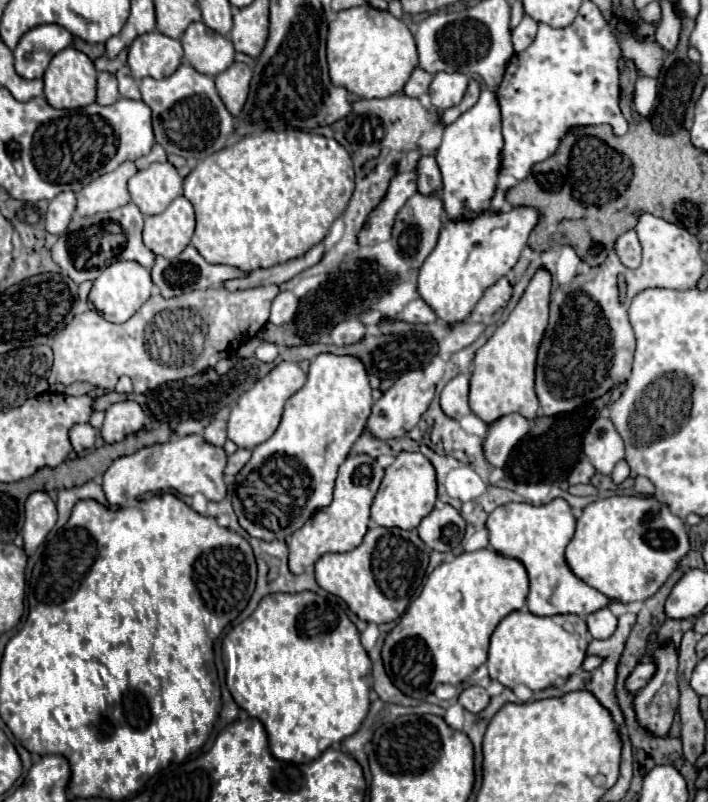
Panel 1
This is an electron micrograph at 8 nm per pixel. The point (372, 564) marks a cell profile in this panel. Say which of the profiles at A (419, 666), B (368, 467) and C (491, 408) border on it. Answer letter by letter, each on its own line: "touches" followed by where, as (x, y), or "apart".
A: touches (410, 602)
B: touches (343, 552)
C: apart

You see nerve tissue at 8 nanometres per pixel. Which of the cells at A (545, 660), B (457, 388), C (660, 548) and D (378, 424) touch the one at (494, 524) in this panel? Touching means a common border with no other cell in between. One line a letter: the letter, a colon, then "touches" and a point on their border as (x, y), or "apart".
A: touches (553, 614)
B: apart
C: touches (575, 574)
D: apart

